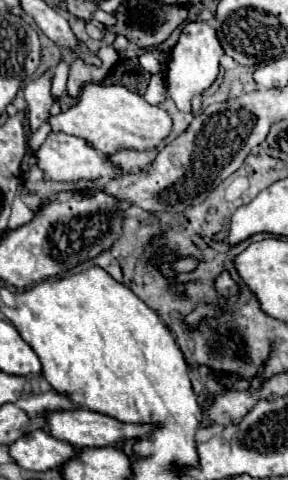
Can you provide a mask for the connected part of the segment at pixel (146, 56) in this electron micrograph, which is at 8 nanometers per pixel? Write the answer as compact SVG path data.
M146 51L140 55L140 65L150 73L160 73L160 63L152 51Z

